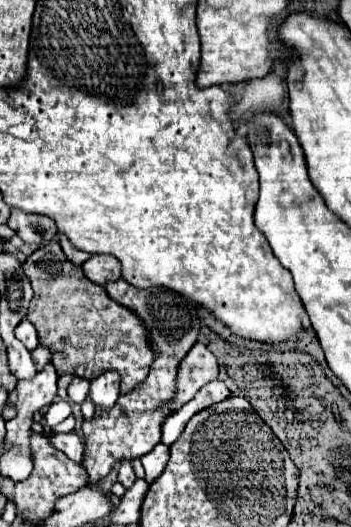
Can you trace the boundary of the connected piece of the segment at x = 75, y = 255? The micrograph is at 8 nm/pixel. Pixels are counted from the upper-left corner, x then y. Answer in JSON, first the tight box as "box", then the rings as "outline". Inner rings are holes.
{"box":[59,234,89,264],"outline":[[[59,234],[59,244],[61,244],[61,248],[63,248],[65,256],[67,256],[73,264],[83,264],[83,262],[89,258],[89,254],[85,254],[85,252],[81,252],[81,250],[73,248],[73,246],[71,246],[71,242],[65,238],[65,234]]]}

